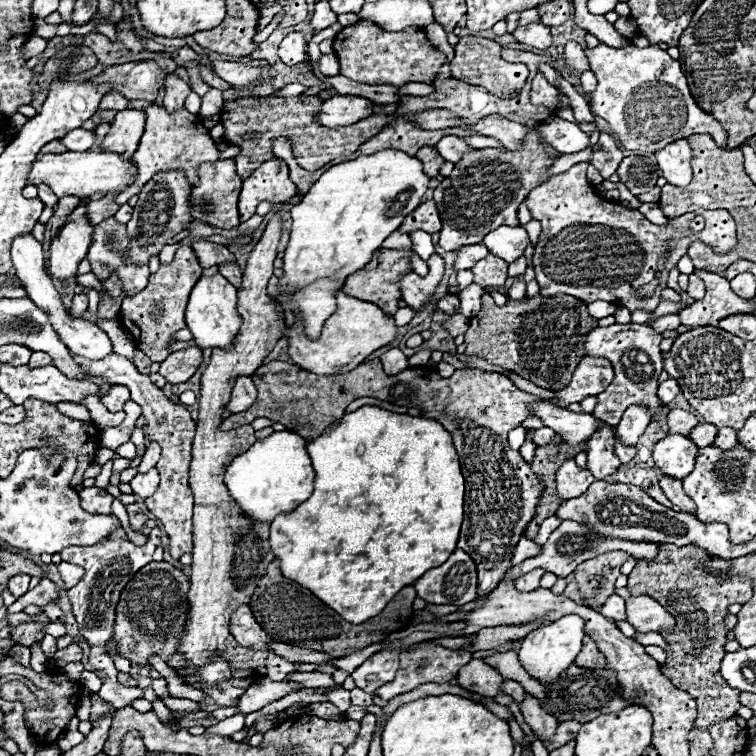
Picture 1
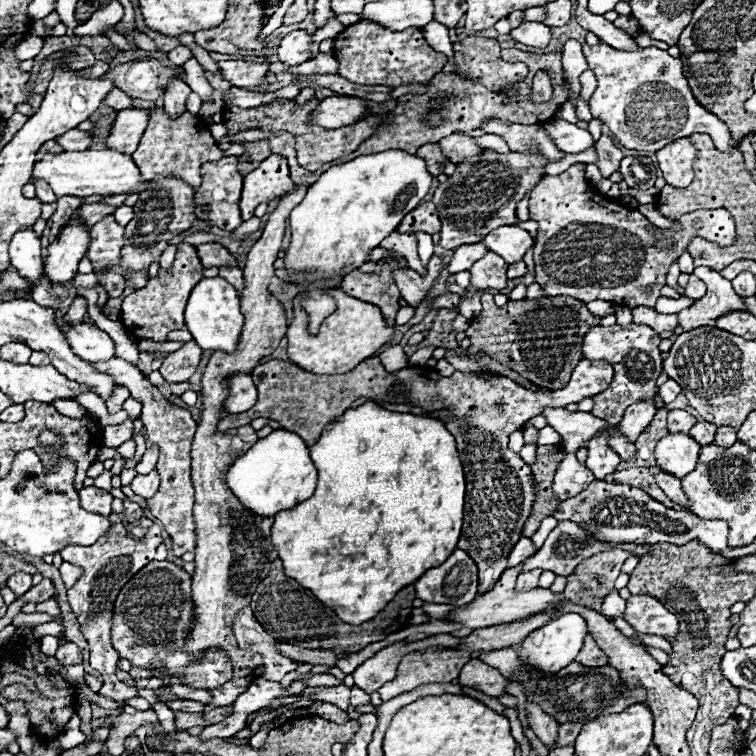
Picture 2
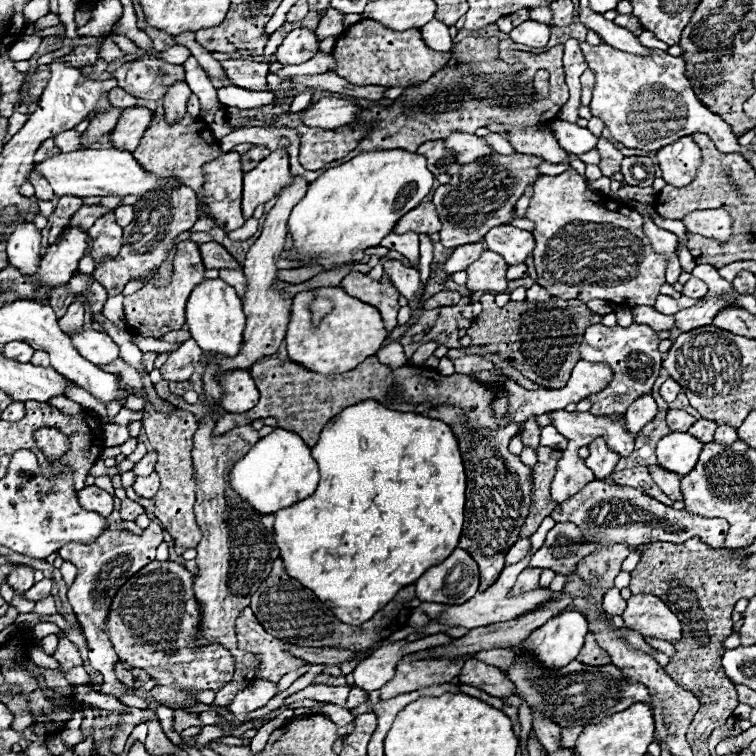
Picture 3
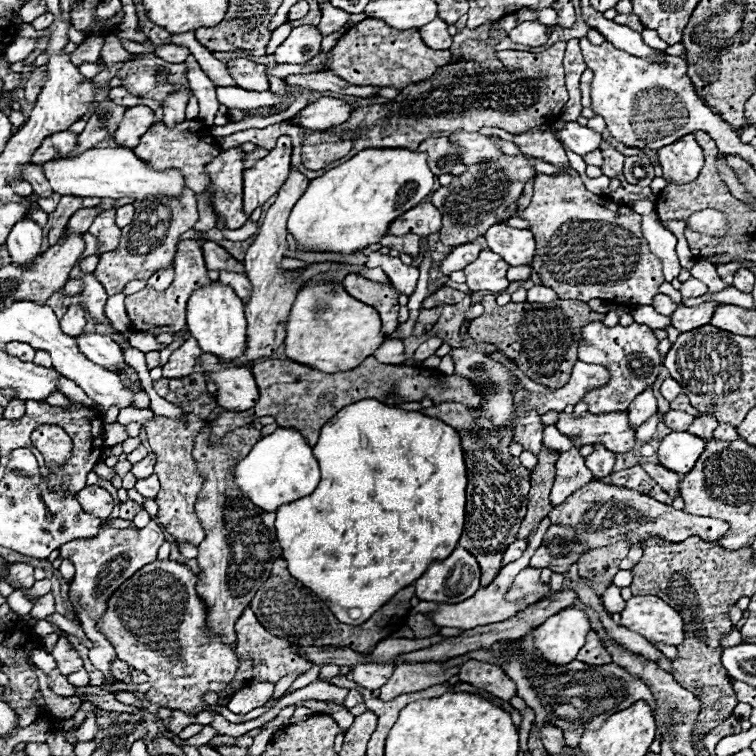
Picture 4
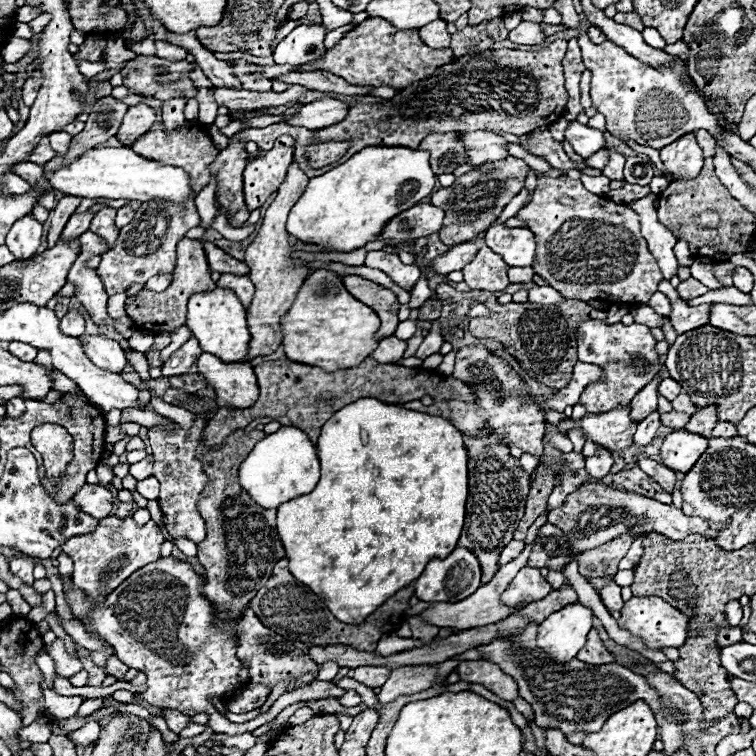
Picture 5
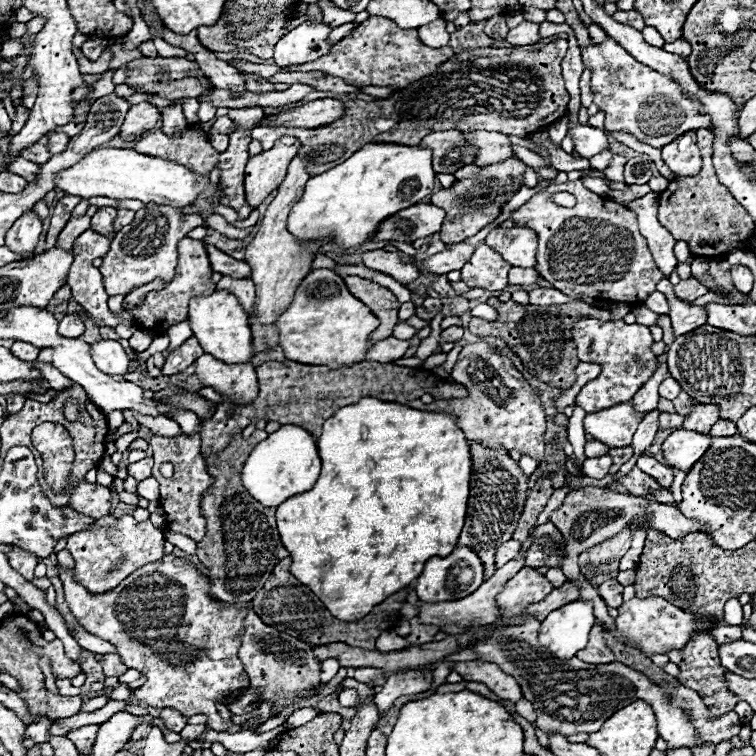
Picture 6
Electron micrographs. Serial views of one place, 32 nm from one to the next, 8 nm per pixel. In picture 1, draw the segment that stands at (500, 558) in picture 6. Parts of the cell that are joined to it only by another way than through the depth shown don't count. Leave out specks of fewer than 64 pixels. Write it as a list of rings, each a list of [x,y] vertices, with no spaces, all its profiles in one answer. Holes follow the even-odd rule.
[[[522,538],[522,540],[518,542],[518,546],[516,546],[516,550],[514,550],[512,564],[516,566],[516,564],[520,564],[520,562],[528,560],[528,558],[534,558],[534,556],[538,556],[540,552],[542,552],[542,546],[540,546],[540,544],[534,544],[532,540],[528,540],[528,538]]]

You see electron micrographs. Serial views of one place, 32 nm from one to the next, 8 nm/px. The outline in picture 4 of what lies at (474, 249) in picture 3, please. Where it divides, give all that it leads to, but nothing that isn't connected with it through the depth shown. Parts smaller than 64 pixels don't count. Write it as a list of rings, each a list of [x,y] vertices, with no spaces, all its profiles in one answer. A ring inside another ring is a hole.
[[[470,242],[470,244],[460,244],[456,246],[444,260],[436,262],[435,265],[446,276],[458,270],[464,270],[472,260],[476,260],[476,256],[480,254],[482,242]]]

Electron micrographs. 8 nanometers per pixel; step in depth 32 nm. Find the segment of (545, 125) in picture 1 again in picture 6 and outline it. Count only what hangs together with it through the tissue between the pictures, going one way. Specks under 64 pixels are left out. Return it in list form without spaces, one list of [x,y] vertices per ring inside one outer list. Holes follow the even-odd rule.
[[[576,124],[570,130],[570,138],[574,142],[574,152],[578,156],[582,156],[582,158],[592,158],[594,154],[598,154],[598,152],[602,152],[602,150],[608,148],[606,134],[600,128]]]

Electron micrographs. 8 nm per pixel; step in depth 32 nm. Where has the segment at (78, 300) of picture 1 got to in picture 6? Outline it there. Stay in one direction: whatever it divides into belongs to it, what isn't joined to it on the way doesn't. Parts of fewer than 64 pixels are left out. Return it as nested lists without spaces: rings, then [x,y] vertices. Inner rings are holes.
[[[78,312],[66,314],[66,316],[60,320],[58,332],[60,332],[62,336],[68,336],[68,338],[78,338],[78,336],[84,332],[84,320],[80,318]]]

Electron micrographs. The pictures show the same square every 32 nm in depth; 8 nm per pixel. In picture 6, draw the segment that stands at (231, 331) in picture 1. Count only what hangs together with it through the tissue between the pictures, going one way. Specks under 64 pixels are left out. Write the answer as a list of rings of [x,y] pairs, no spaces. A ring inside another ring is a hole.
[[[214,290],[210,296],[194,296],[190,300],[188,322],[206,354],[212,354],[226,364],[252,362],[252,332],[248,328],[248,314],[244,314],[234,294],[226,290]]]

